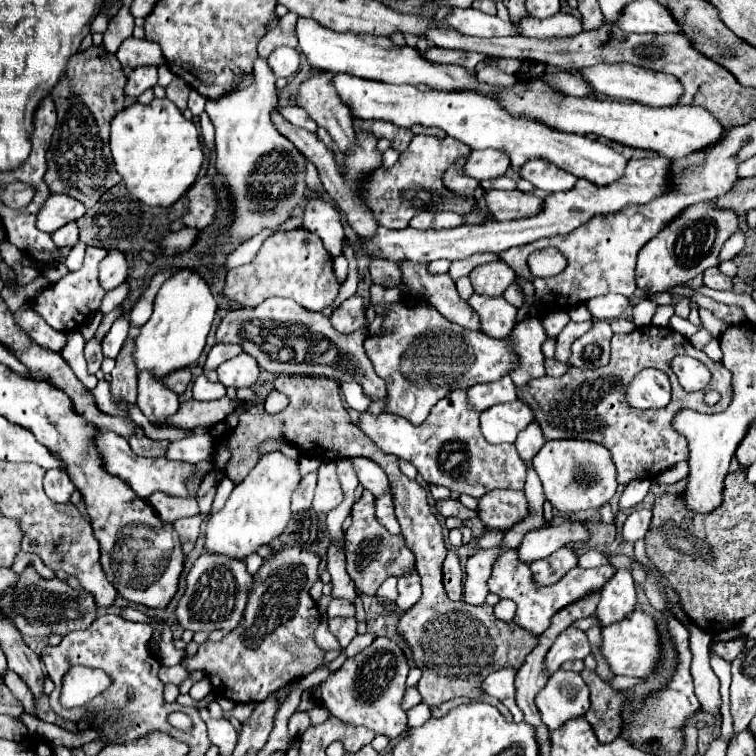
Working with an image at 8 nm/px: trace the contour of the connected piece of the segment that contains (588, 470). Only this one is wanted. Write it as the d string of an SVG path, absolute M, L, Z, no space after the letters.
M553 439L547 441L533 457L533 467L543 483L547 501L561 513L575 513L587 509L599 509L617 491L617 467L613 465L609 451L601 443L579 439Z

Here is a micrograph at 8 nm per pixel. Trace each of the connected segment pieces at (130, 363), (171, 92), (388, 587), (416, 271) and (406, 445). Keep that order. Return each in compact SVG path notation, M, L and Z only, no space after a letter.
M127 337L123 347L117 355L117 365L111 377L111 391L117 399L127 403L135 403L137 397L137 368L133 357L135 341Z
M179 77L173 79L169 85L167 85L167 99L171 99L179 111L185 111L187 109L187 97L189 97L191 89L189 85L185 85Z
M387 577L387 581L379 587L377 595L383 601L395 601L397 599L397 577Z
M405 261L405 265L399 265L399 269L405 277L405 287L415 299L433 305L443 317L465 329L479 329L477 313L459 297L455 281L449 275L429 273L427 265L413 265L413 261Z
M455 389L447 397L443 397L431 409L429 417L417 427L411 425L409 421L405 421L403 417L397 417L395 413L385 413L385 411L379 415L373 415L371 411L363 411L357 421L357 427L369 439L373 439L373 443L379 445L385 453L391 453L391 455L397 455L399 459L411 461L427 483L445 485L447 489L451 489L455 493L469 493L471 497L479 499L481 495L485 495L493 489L523 489L523 485L525 485L527 467L521 461L521 457L517 455L515 445L493 445L493 443L485 441L485 437L479 429L479 411L475 411L473 405L469 405L467 389Z

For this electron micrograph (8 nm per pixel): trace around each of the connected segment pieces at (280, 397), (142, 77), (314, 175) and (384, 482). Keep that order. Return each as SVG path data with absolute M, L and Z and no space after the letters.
M273 389L273 391L267 395L267 399L265 399L265 409L267 409L269 413L277 413L277 411L281 411L281 409L287 407L287 405L289 405L289 397L283 395L283 393L277 391L277 389Z
M137 67L131 71L129 81L125 85L127 97L139 97L145 89L153 87L157 83L157 67Z
M307 163L307 185L311 191L315 193L323 193L323 185L321 185L321 179L319 179L319 173L315 169L313 163Z
M365 457L361 459L351 459L353 465L355 465L355 471L357 471L357 477L359 477L359 483L369 489L375 497L379 493L391 493L389 489L389 479L385 477L385 473L381 471L381 467Z

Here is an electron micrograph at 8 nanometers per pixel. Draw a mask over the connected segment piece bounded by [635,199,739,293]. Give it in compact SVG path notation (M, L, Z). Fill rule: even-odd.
M711 201L693 203L683 209L667 227L663 227L639 253L637 257L637 287L647 293L661 293L673 285L687 283L695 275L719 263L719 251L723 243L733 235L739 225L739 217L729 209L717 209Z

